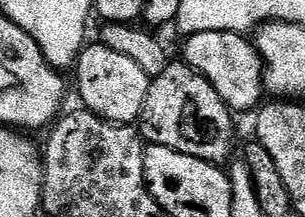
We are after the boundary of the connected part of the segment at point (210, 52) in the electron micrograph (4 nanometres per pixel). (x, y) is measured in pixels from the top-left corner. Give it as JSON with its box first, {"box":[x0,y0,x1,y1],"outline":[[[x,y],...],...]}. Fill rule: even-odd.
{"box":[181,30,264,113],"outline":[[[208,30],[207,32],[185,37],[184,43],[186,45],[182,48],[181,59],[189,68],[193,68],[194,71],[199,72],[214,87],[216,94],[220,94],[220,98],[224,101],[227,108],[233,110],[235,113],[250,111],[250,113],[253,113],[263,103],[264,65],[262,63],[262,55],[258,53],[258,45],[253,39],[247,38],[241,32]]]}

